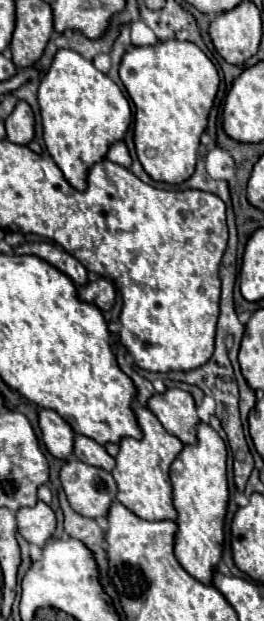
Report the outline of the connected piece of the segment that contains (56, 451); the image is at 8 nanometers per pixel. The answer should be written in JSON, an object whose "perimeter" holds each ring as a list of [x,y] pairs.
{"perimeter":[[[40,409],[38,423],[46,449],[58,459],[68,459],[74,449],[74,431],[70,425],[52,409]]]}

